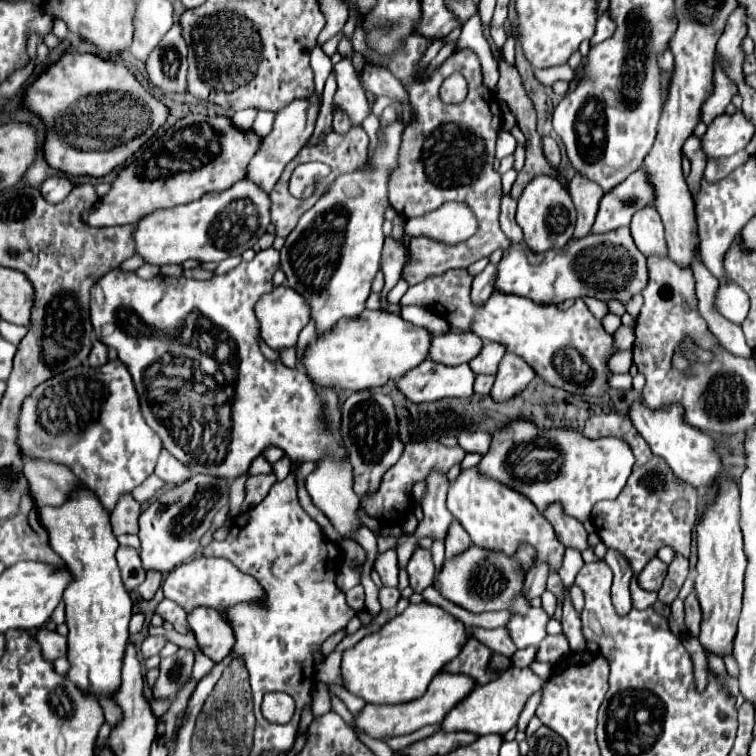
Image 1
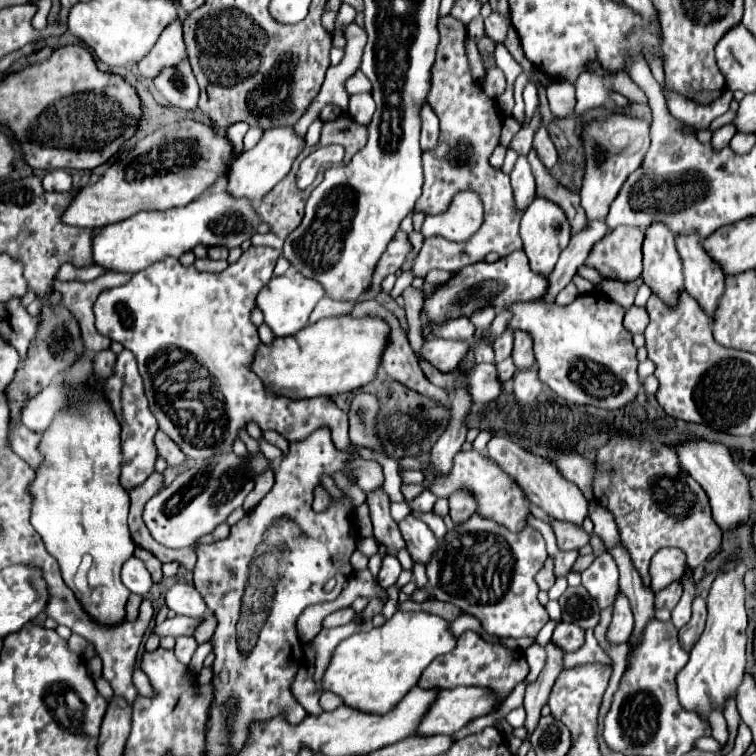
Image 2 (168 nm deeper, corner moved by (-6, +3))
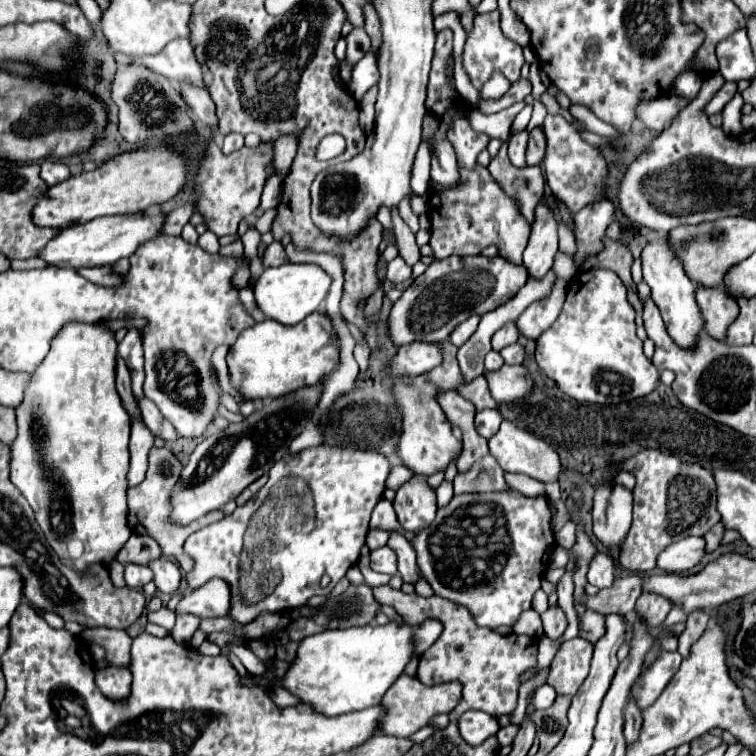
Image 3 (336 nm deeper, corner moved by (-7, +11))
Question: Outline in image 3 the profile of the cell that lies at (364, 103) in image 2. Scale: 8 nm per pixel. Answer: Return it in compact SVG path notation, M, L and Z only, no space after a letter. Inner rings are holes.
M366 52L364 58L354 66L352 70L352 80L350 80L350 92L352 96L360 102L362 96L366 94L368 88L378 84L378 68L376 68L376 56L374 52Z

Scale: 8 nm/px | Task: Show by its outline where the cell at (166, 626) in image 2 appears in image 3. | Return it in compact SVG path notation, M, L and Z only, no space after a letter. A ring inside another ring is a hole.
M212 578L200 588L186 594L176 612L190 612L200 618L228 616L230 612L230 586L222 578Z

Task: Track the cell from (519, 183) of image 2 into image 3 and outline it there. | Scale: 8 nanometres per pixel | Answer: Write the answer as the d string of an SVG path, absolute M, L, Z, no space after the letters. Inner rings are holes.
M520 130L514 132L508 140L508 158L514 166L524 166L524 152L526 152L526 144L528 144L528 132Z

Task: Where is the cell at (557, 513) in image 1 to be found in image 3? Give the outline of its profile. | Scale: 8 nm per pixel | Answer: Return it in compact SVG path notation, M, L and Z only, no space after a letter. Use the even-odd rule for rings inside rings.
M502 420L500 430L488 440L490 446L490 454L498 460L498 464L506 470L506 472L518 472L518 474L526 474L530 478L548 482L548 480L558 480L558 474L562 470L560 466L560 458L556 454L554 448L550 448L544 440L532 436L528 430L518 428L516 424L512 424L510 420Z

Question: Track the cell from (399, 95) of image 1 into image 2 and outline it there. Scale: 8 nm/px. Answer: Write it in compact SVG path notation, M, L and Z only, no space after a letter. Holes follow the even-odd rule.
M427 102L421 104L419 108L419 116L423 122L423 130L421 130L421 148L423 150L431 150L435 146L435 140L439 136L439 120L435 116L435 112L431 110L431 106Z

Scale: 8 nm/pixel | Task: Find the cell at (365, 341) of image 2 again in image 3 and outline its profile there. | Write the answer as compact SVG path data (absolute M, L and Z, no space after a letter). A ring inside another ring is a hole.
M314 312L294 326L276 324L276 320L266 318L264 322L242 330L236 342L230 346L226 356L228 380L246 400L256 402L266 398L280 398L300 386L316 384L336 368L338 348L332 340L332 324L320 312Z

